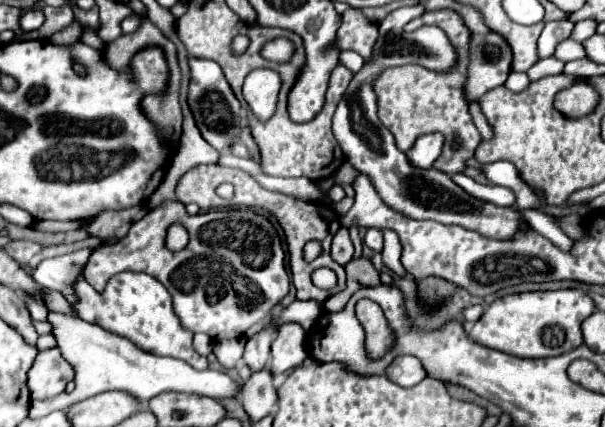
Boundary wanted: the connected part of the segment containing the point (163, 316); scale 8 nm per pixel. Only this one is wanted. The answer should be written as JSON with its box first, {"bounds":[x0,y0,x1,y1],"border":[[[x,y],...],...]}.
{"bounds":[74,271,208,370],"border":[[[130,271],[121,272],[109,280],[104,292],[96,292],[80,274],[74,288],[80,298],[80,302],[74,308],[82,320],[98,324],[118,336],[126,336],[130,342],[138,344],[138,348],[150,354],[186,360],[192,368],[198,368],[198,370],[208,368],[208,360],[200,356],[198,352],[194,352],[192,348],[192,334],[180,326],[172,310],[170,294],[152,276]]]}

